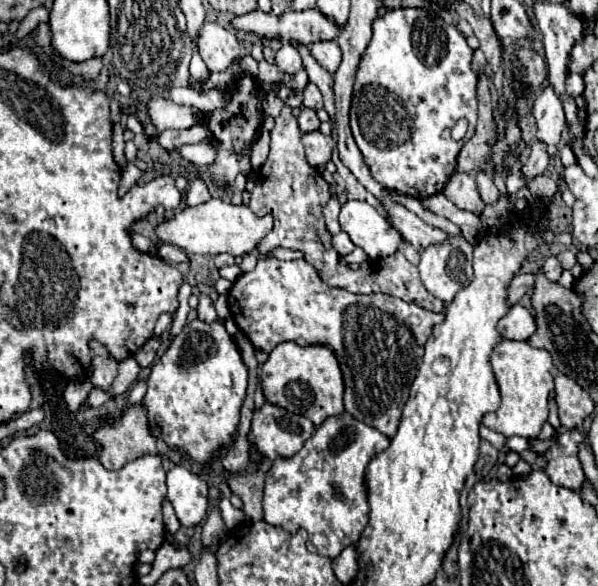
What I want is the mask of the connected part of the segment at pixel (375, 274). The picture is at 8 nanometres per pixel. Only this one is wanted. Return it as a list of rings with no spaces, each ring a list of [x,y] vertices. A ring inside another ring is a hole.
[[[283,105],[281,113],[275,117],[275,127],[271,131],[271,145],[269,145],[269,157],[259,169],[259,177],[255,183],[255,189],[251,193],[249,207],[257,215],[271,213],[275,219],[273,231],[259,243],[259,253],[269,253],[275,247],[289,247],[299,249],[305,253],[305,261],[313,265],[323,281],[331,287],[345,287],[351,293],[387,293],[393,297],[399,297],[407,303],[415,303],[429,311],[443,311],[443,301],[433,297],[421,283],[419,271],[415,265],[411,265],[401,251],[395,251],[393,255],[385,259],[373,261],[369,267],[353,271],[349,265],[341,265],[337,259],[337,251],[331,247],[331,235],[323,221],[323,207],[329,201],[329,183],[323,179],[323,175],[313,169],[307,159],[301,145],[301,131],[297,127],[297,119],[291,113],[289,105]]]

